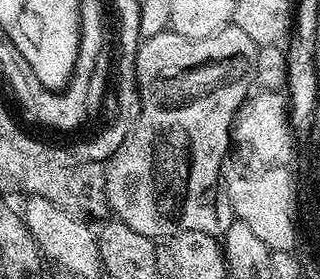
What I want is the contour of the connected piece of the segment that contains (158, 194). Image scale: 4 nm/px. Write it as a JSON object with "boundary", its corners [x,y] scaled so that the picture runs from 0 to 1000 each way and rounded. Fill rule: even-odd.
{"boundary":[[[709,90],[634,140],[591,140],[522,104],[441,143],[422,211],[438,405],[406,484],[450,498],[431,527],[456,541],[469,534],[463,548],[481,541],[481,563],[463,556],[463,627],[394,627],[406,642],[381,642],[369,627],[331,634],[331,735],[347,760],[369,767],[359,771],[366,796],[400,806],[400,821],[425,821],[425,835],[466,857],[494,842],[541,849],[563,835],[703,842],[719,799],[681,774],[675,677],[684,681],[694,584],[719,538],[719,462],[731,452],[731,419],[800,297],[809,172],[763,104],[728,90]]]}

